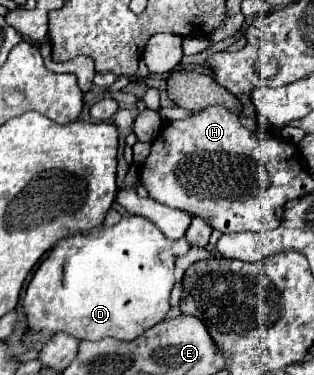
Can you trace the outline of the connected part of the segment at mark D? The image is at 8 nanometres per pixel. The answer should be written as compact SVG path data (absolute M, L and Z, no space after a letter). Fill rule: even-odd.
M138 215L124 217L114 227L76 233L56 243L56 247L40 263L26 287L22 305L26 331L48 335L66 333L76 337L78 341L98 341L104 337L132 341L166 317L166 313L170 311L170 291L174 283L174 255L164 233L148 219L142 219Z

